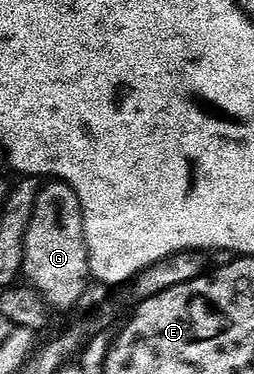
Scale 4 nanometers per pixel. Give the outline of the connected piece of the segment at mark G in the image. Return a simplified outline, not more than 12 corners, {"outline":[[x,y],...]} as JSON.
{"outline":[[43,184],[22,272],[51,310],[91,284],[80,199]]}

